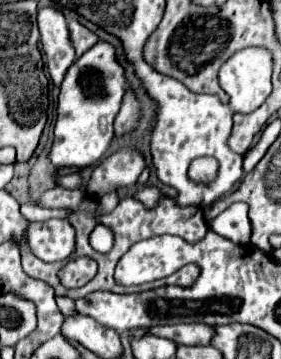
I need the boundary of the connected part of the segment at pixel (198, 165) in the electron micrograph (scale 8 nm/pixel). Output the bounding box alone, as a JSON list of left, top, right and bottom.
[189,157,217,183]

